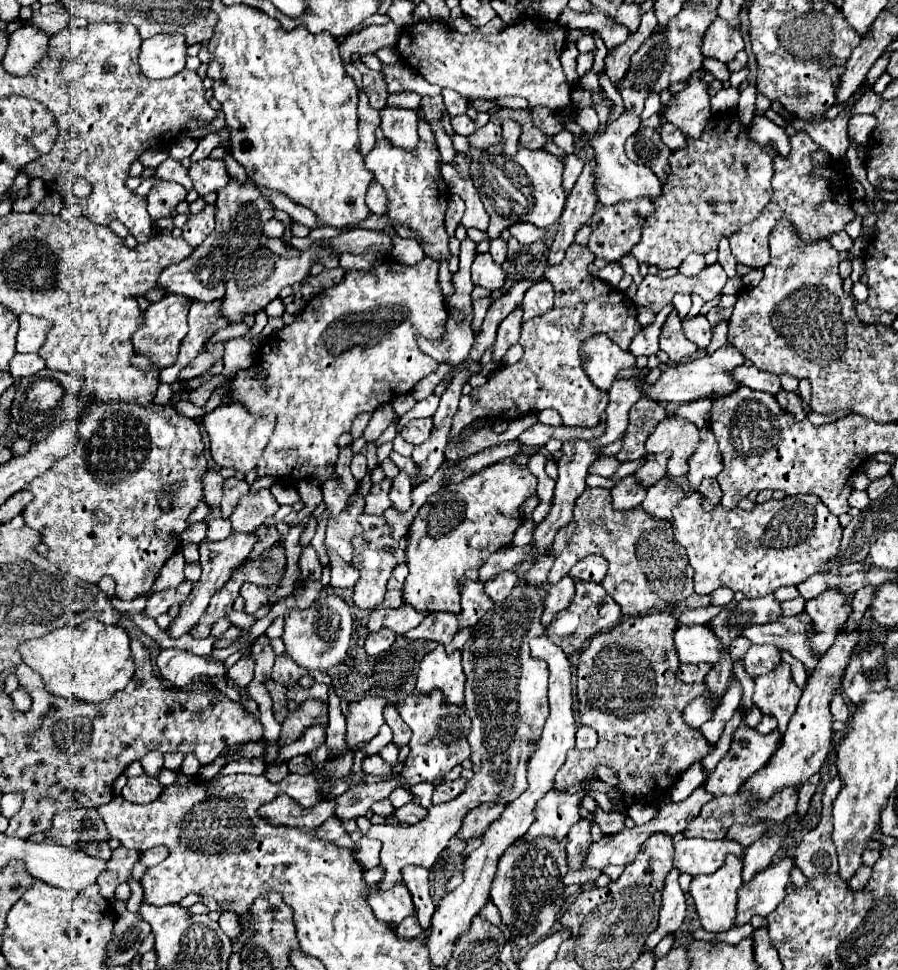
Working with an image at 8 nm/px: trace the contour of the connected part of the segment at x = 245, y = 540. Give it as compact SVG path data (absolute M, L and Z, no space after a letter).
M230 534L226 540L220 540L220 542L210 542L210 540L202 540L200 542L200 566L202 566L202 576L200 580L194 584L190 596L184 600L184 604L180 604L180 612L178 616L172 620L172 624L168 626L166 634L170 638L180 638L184 634L190 632L190 628L200 620L200 616L204 614L210 598L230 580L232 576L232 570L242 564L246 560L246 556L250 554L254 542L258 542L258 538L254 534Z

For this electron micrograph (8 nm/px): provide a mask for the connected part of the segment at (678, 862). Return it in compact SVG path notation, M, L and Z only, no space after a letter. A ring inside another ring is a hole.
M682 838L674 846L676 846L674 866L690 876L716 872L728 854L734 854L740 860L744 860L744 846L730 838L720 838L720 840Z

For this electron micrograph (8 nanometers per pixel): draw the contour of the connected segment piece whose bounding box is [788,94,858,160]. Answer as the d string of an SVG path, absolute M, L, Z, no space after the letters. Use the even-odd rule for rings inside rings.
M858 94L850 100L850 104L834 120L820 120L820 124L804 124L803 119L796 118L788 121L788 126L796 130L800 130L800 128L808 130L810 136L816 138L818 144L822 144L822 148L834 160L842 160L846 156L846 148L848 148L846 128L848 128L848 120L850 120L850 108L856 100L858 100Z

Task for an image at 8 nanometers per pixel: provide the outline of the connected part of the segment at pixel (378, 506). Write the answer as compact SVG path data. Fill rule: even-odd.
M384 478L380 484L372 484L370 494L366 496L366 508L368 514L384 514L388 510L388 492L392 488L392 478Z

